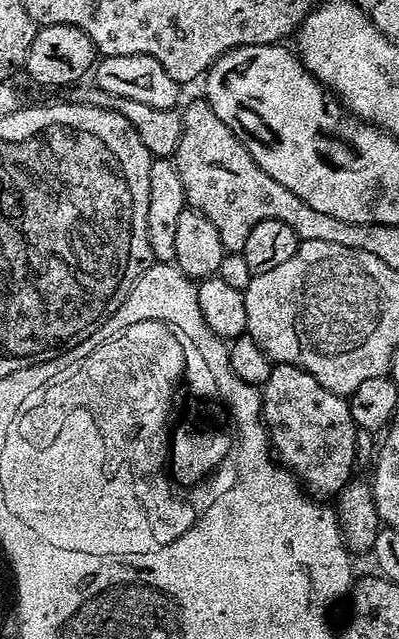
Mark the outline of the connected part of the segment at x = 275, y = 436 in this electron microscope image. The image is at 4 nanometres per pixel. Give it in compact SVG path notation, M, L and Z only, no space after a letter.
M275 364L269 378L261 386L261 391L263 423L269 429L271 447L279 463L290 472L294 472L312 493L320 492L315 493L320 497L334 497L352 480L354 472L351 471L355 468L357 429L353 422L350 403L344 397L333 394L333 390L325 390L325 386L321 386L321 382L313 378L313 374L292 364Z

